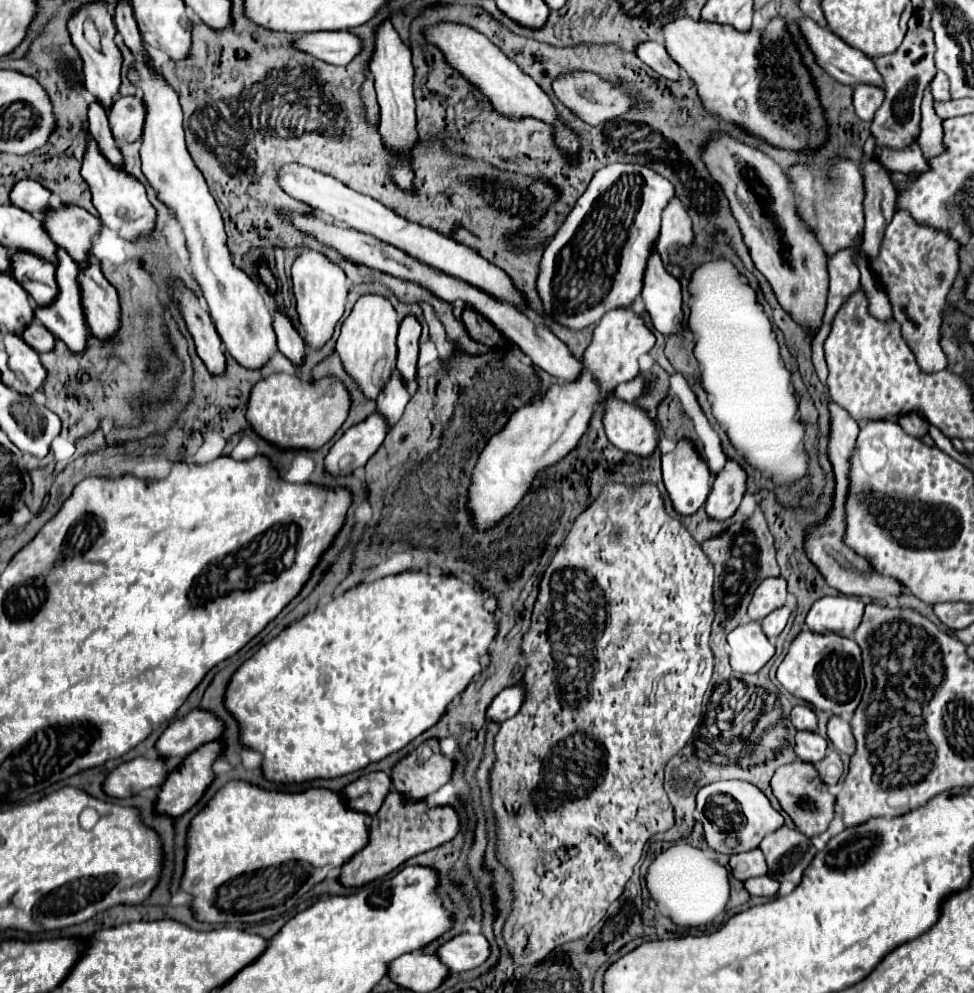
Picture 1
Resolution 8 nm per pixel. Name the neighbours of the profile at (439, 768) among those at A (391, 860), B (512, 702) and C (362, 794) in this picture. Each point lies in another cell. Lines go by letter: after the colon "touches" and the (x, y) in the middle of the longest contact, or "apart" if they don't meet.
A: touches (404, 798)
B: apart
C: touches (391, 780)

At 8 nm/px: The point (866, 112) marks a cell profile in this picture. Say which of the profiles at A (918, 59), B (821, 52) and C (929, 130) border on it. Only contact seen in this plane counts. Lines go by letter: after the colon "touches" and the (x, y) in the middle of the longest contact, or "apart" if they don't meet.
A: touches (879, 107)
B: touches (869, 84)
C: apart

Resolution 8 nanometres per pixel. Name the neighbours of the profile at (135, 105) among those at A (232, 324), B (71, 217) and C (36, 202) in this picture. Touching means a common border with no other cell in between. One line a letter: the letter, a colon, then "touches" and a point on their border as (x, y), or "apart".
A: touches (144, 118)
B: apart
C: apart

